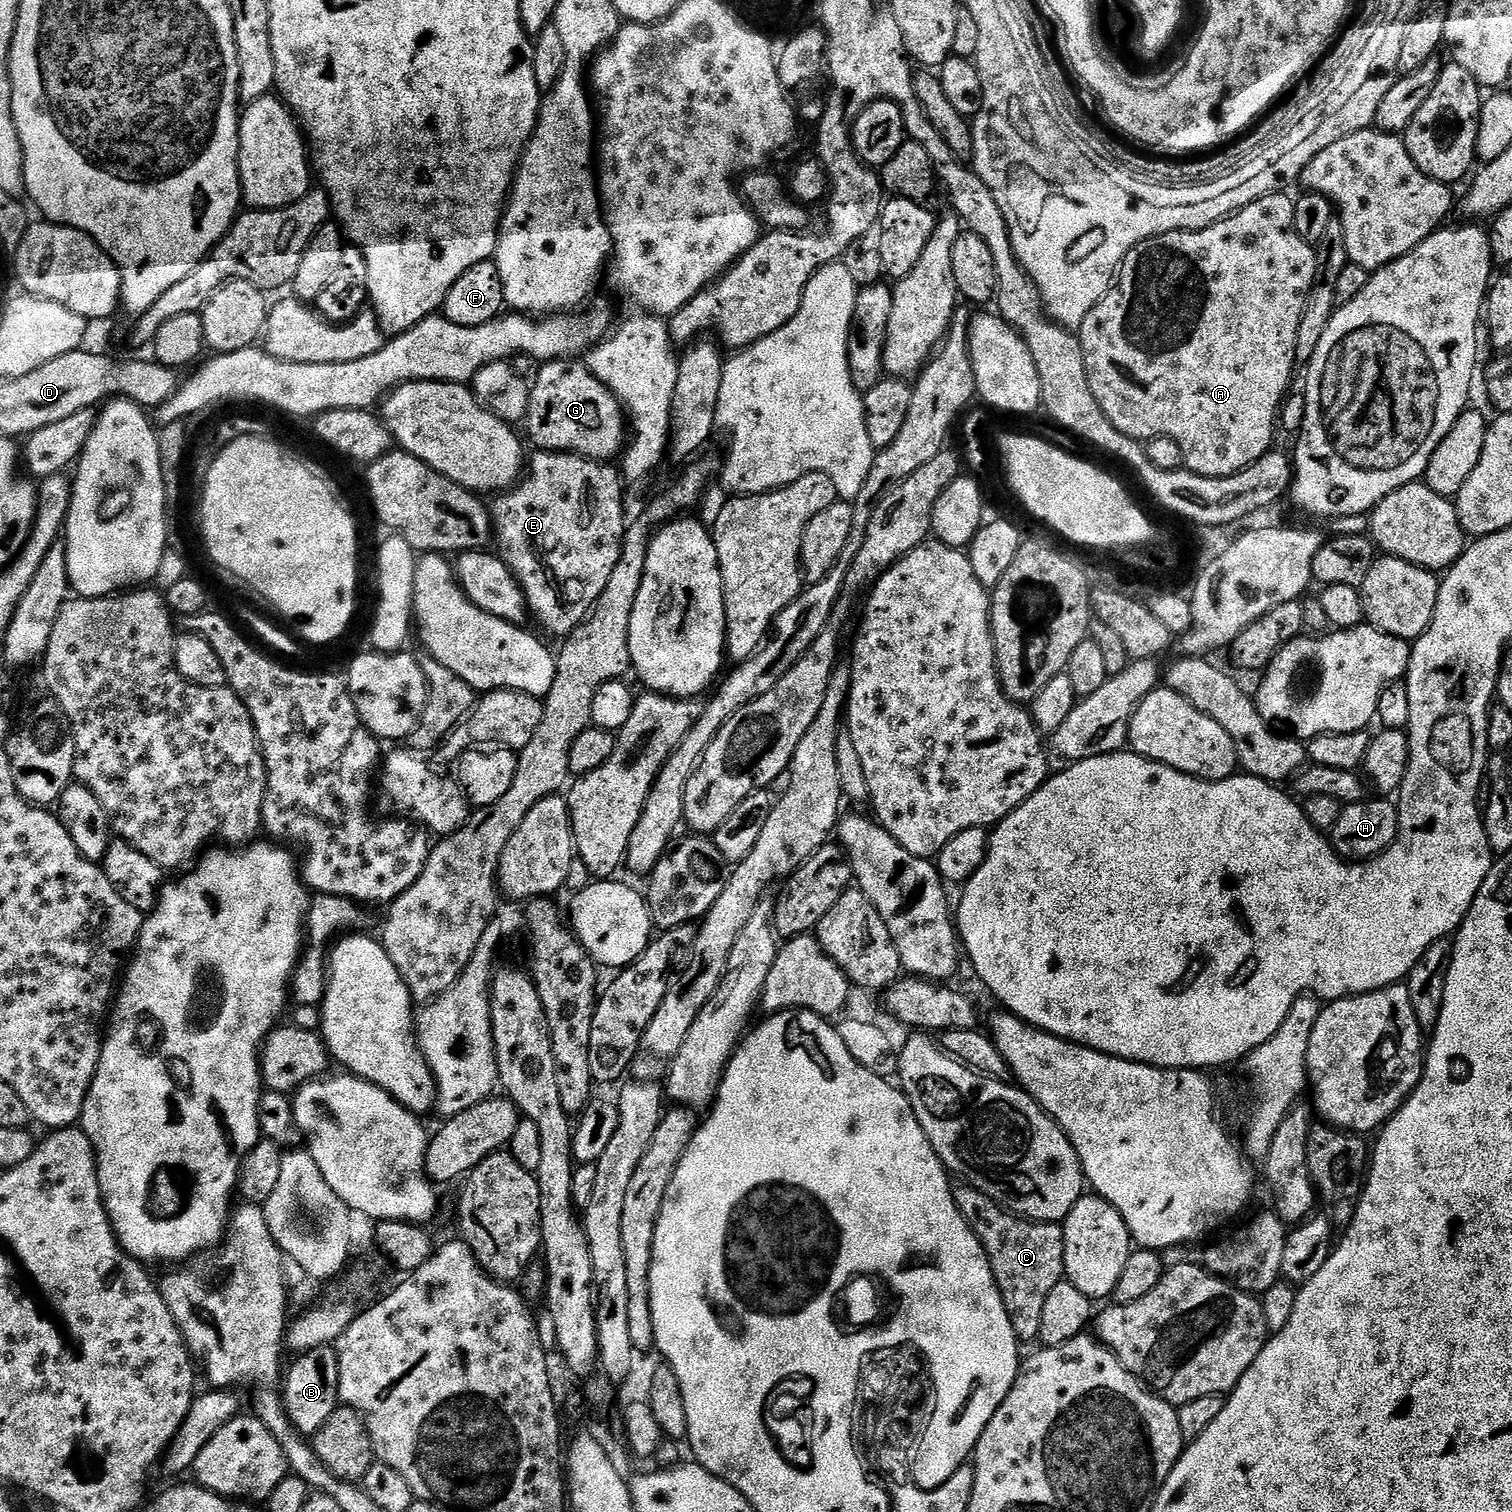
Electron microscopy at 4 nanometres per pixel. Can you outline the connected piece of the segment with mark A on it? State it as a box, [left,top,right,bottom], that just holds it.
[1078,190,1316,478]

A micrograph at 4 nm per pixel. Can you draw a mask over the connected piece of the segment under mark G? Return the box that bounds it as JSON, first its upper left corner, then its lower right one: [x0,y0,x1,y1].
[522,360,626,461]

